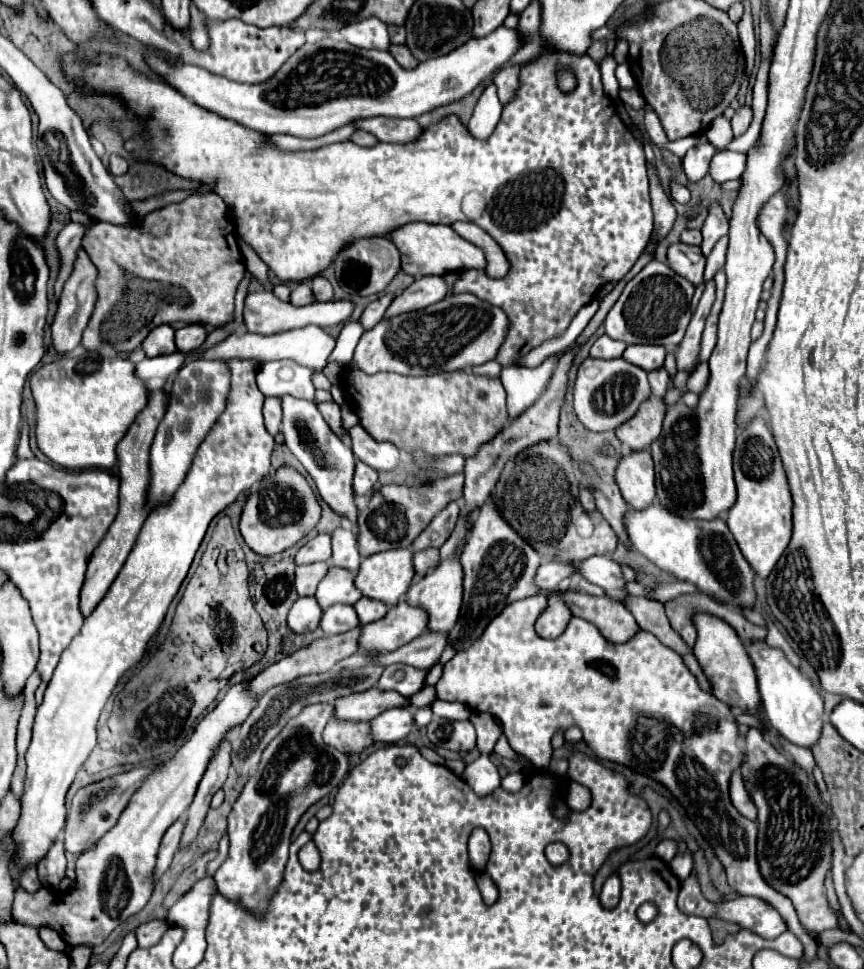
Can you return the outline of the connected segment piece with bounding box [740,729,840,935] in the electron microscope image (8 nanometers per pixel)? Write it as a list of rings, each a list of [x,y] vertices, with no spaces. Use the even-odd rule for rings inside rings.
[[[750,729],[746,735],[746,761],[740,771],[758,807],[758,855],[764,879],[792,899],[800,923],[810,933],[840,929],[838,913],[830,907],[824,893],[824,879],[832,867],[830,811],[814,777],[788,759],[784,751],[770,745],[758,729]],[[786,833],[798,835],[798,839],[784,839]]]

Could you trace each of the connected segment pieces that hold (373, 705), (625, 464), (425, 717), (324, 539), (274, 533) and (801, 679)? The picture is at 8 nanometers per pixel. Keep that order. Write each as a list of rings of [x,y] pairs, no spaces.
[[[376,687],[334,701],[336,717],[352,721],[372,721],[382,711],[394,707],[410,707],[410,701],[396,691],[380,691]]]
[[[630,451],[618,461],[616,483],[630,507],[648,507],[656,497],[654,463],[650,451]]]
[[[422,707],[422,709],[414,711],[414,727],[416,729],[426,727],[430,721],[432,721],[432,711],[428,711],[428,707]]]
[[[316,535],[310,539],[296,555],[296,565],[316,563],[316,561],[328,561],[332,557],[330,549],[330,535]]]
[[[282,465],[266,475],[248,495],[240,519],[240,533],[258,555],[276,555],[298,543],[320,521],[320,503],[308,481],[290,465]]]
[[[764,639],[750,641],[746,651],[748,651],[748,657],[750,657],[754,669],[756,669],[758,691],[764,701],[766,717],[768,717],[770,725],[780,735],[784,735],[790,743],[796,743],[802,747],[812,747],[816,743],[816,739],[820,737],[824,703],[822,703],[822,697],[812,687],[810,679],[786,659],[782,649],[770,647]]]

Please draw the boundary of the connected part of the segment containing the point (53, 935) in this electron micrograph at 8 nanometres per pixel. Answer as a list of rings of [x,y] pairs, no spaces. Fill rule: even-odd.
[[[40,928],[39,935],[42,943],[44,943],[48,949],[54,949],[54,951],[64,951],[64,949],[66,949],[64,941],[60,939],[60,935],[53,929]]]

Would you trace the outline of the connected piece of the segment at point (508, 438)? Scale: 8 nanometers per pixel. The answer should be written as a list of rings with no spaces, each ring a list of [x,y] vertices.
[[[578,349],[568,351],[558,361],[558,367],[556,367],[556,371],[554,371],[554,375],[552,375],[552,379],[548,383],[548,389],[538,399],[538,403],[534,403],[532,407],[528,407],[524,411],[524,415],[518,415],[516,419],[512,419],[508,423],[508,427],[502,431],[502,435],[498,435],[492,443],[486,443],[484,447],[480,447],[480,451],[466,461],[466,467],[464,467],[464,507],[460,511],[456,529],[452,531],[452,535],[448,537],[448,541],[440,547],[440,559],[450,557],[456,551],[456,547],[460,545],[460,541],[464,541],[470,519],[474,519],[478,507],[488,501],[488,497],[490,497],[490,493],[494,489],[494,483],[500,479],[500,473],[502,473],[506,461],[508,459],[514,459],[518,453],[526,451],[530,445],[542,443],[546,439],[548,441],[556,441],[558,439],[558,415],[560,415],[560,405],[564,401],[564,379],[568,375],[568,369],[570,369],[570,363],[572,363],[572,355],[576,355],[576,351]]]

